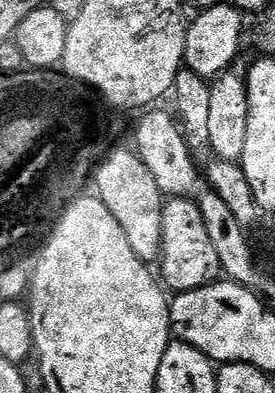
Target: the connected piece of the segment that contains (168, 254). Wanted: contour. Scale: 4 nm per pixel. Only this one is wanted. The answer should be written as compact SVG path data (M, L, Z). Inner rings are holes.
M175 198L164 203L161 212L160 258L160 277L170 291L194 290L218 281L222 273L219 252L215 252L215 244L211 244L211 236L207 236L207 224L203 224L203 216L196 201Z

